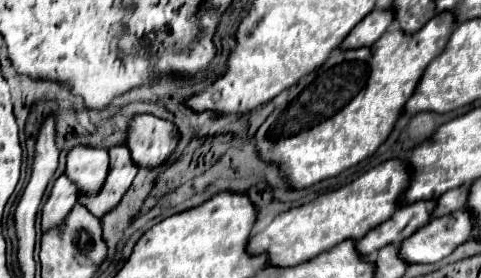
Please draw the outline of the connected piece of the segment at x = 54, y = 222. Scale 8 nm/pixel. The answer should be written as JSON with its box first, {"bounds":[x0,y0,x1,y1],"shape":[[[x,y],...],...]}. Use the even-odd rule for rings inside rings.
{"bounds":[42,176,78,232],"shape":[[[60,176],[50,192],[46,206],[42,208],[42,228],[48,232],[50,228],[58,228],[64,224],[74,204],[78,202],[78,188],[66,178]]]}

